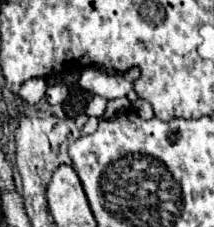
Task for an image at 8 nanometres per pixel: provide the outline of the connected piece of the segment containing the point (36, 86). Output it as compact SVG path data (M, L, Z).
M34 78L34 80L28 80L28 82L20 88L18 96L20 96L26 104L34 106L40 98L44 98L44 92L46 92L46 80L44 80L44 78Z

